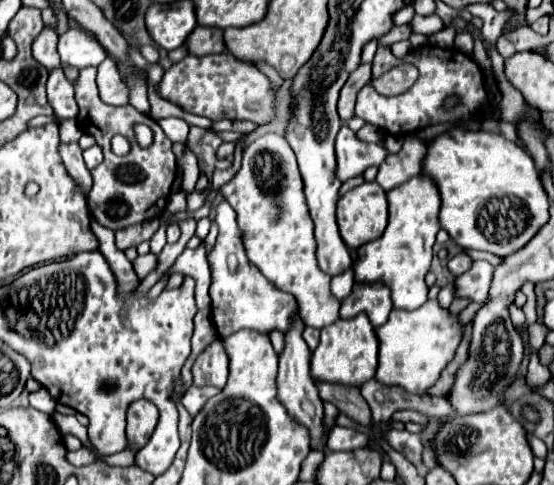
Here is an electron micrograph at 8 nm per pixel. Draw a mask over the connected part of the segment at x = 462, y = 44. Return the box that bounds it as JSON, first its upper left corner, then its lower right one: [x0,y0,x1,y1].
[454,32,472,54]

